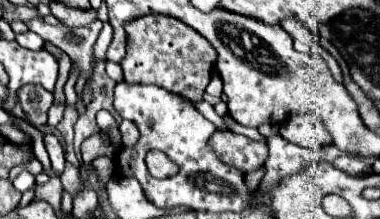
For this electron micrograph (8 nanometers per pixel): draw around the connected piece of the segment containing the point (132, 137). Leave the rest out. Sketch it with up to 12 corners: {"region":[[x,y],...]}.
{"region":[[128,119],[120,123],[122,143],[134,145],[138,141],[138,127]]}

